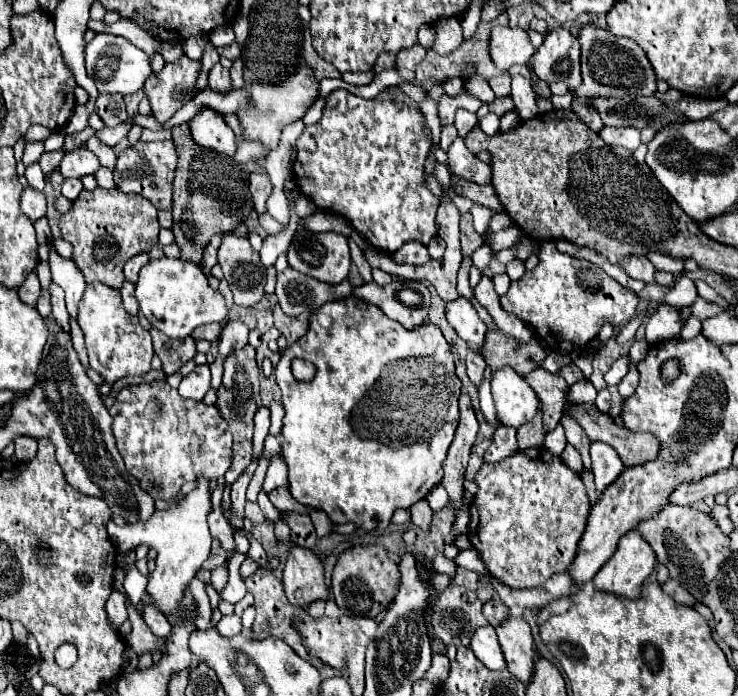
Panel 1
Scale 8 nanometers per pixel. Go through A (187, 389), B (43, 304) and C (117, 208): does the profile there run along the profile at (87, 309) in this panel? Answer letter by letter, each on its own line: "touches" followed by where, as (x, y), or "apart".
A: apart
B: apart
C: touches (103, 283)

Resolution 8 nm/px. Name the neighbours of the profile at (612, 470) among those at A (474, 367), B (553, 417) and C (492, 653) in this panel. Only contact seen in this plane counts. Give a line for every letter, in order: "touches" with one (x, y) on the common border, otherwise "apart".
A: apart
B: apart
C: apart

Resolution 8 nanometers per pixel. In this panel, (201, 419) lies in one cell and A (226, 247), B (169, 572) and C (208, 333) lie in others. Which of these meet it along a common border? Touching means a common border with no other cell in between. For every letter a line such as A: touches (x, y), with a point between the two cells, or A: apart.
A: apart
B: touches (203, 478)
C: apart

